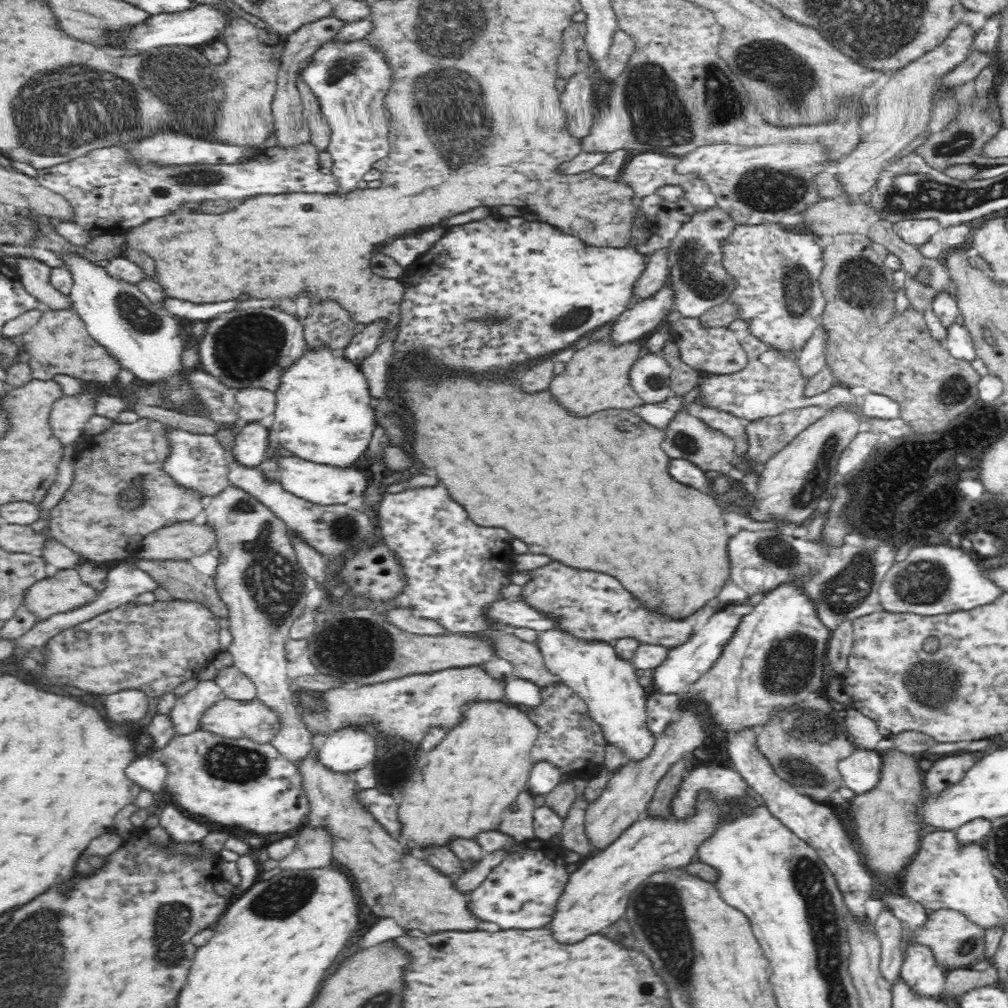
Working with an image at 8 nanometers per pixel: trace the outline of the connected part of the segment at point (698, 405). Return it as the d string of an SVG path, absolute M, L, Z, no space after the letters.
M694 401L687 410L708 426L730 436L735 442L736 452L740 456L744 456L744 452L748 450L748 435L745 431L746 422L742 418L734 416L732 413L706 407L701 401Z

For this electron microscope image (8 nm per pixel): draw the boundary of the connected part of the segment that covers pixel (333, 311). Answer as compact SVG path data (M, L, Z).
M330 300L323 303L312 301L309 316L302 324L307 348L344 350L353 336L364 328L355 324L336 301Z

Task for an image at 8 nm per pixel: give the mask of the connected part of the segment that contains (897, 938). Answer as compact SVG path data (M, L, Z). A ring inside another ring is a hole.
M888 908L875 919L875 931L881 942L881 973L890 984L901 978L905 951L902 948L902 929L904 923Z

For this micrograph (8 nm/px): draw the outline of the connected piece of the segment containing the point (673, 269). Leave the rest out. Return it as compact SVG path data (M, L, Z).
M716 206L707 211L697 210L692 218L678 231L672 239L667 256L668 267L670 268L669 284L673 288L675 308L681 316L700 316L713 306L718 306L728 301L730 294L735 290L736 282L732 276L723 268L722 246L734 228L734 219Z

